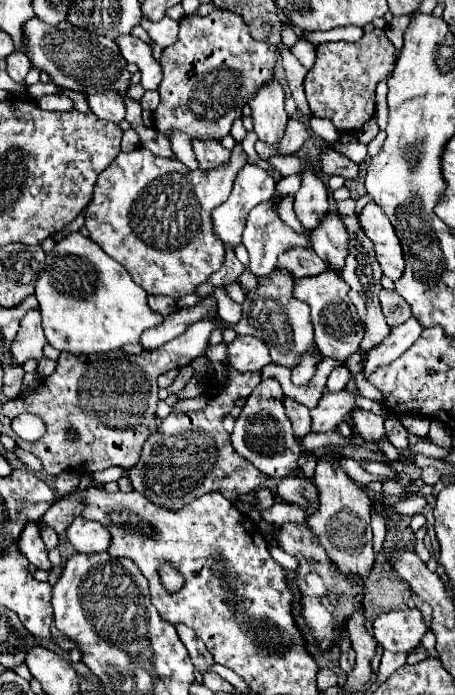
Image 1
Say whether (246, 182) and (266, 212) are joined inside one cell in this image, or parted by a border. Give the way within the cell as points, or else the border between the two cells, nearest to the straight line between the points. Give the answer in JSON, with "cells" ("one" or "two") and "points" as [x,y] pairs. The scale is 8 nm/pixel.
{"cells":"two","points":[[242,246],[243,231],[249,213],[256,206],[259,206],[259,203],[267,201],[267,199],[270,199],[273,195],[276,195],[276,193]]}

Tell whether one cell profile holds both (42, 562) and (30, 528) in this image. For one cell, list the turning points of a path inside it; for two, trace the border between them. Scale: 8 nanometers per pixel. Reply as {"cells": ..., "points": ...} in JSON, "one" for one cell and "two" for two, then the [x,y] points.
{"cells":"one","points":[[30,549]]}

